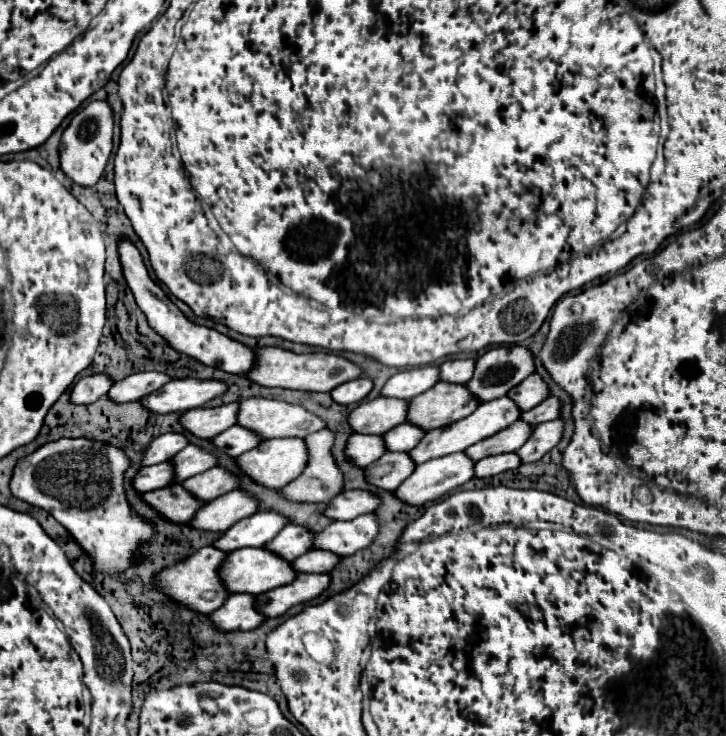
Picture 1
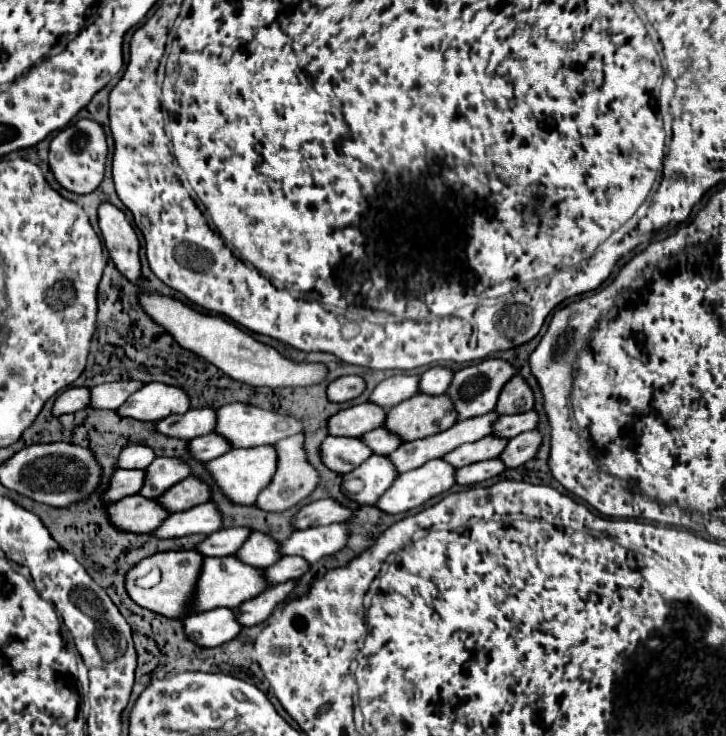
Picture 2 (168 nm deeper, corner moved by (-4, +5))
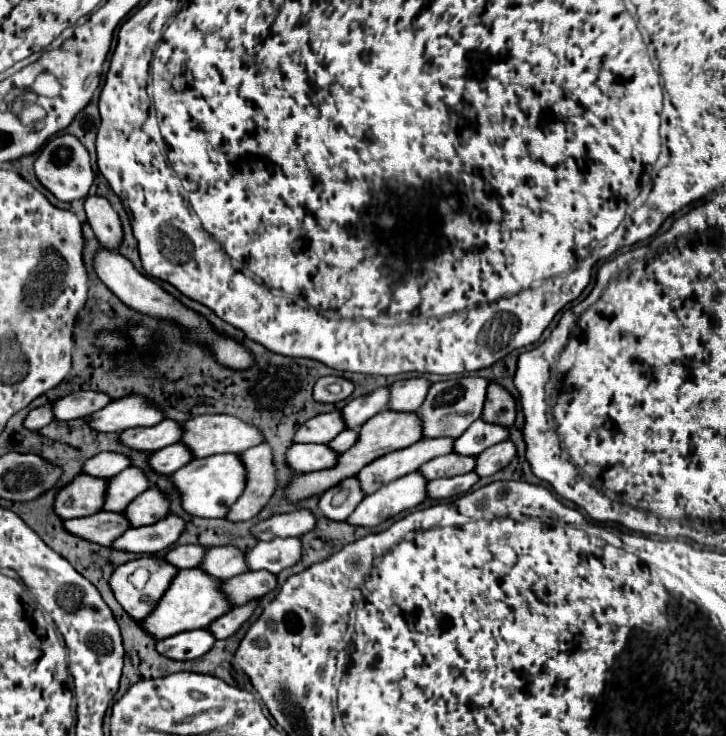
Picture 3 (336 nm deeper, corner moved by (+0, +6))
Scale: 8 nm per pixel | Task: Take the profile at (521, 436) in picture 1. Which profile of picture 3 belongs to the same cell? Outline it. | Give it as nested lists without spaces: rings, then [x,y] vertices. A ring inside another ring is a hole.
[[[454,452],[434,458],[432,462],[426,462],[424,466],[420,466],[420,474],[426,480],[436,480],[436,478],[452,478],[452,476],[460,476],[472,470],[476,458],[474,456],[458,456]]]

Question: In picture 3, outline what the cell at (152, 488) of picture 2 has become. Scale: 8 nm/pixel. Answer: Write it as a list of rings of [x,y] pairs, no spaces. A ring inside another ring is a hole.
[[[126,468],[120,474],[108,478],[102,510],[122,512],[124,506],[128,506],[128,502],[132,502],[144,490],[148,490],[146,474],[138,468]]]

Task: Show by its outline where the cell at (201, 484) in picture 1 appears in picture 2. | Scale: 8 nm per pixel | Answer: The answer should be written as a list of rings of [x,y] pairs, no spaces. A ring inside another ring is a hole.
[[[190,475],[188,479],[176,483],[174,487],[170,487],[164,495],[160,495],[160,503],[164,507],[168,507],[170,513],[176,513],[176,511],[186,511],[190,507],[196,507],[200,503],[206,503],[210,501],[210,485],[206,485],[204,481],[200,481],[198,477]]]

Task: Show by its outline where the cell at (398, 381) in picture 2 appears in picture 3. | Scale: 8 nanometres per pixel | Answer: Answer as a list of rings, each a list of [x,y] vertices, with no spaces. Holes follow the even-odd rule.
[[[384,388],[374,390],[366,396],[354,398],[350,400],[342,410],[342,422],[348,430],[354,430],[356,426],[362,426],[364,422],[368,422],[374,414],[384,410]]]

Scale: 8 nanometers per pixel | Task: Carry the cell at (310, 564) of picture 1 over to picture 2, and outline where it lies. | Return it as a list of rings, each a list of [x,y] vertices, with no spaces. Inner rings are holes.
[[[286,555],[278,563],[268,567],[264,573],[266,573],[268,583],[276,585],[276,583],[284,583],[288,579],[298,579],[308,571],[310,571],[310,563],[306,559],[302,559],[298,555]]]

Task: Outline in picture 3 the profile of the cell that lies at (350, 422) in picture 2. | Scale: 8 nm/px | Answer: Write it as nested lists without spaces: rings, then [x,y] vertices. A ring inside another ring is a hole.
[[[340,412],[318,414],[296,430],[294,442],[296,444],[328,444],[342,430],[344,430],[344,422],[340,424]]]

